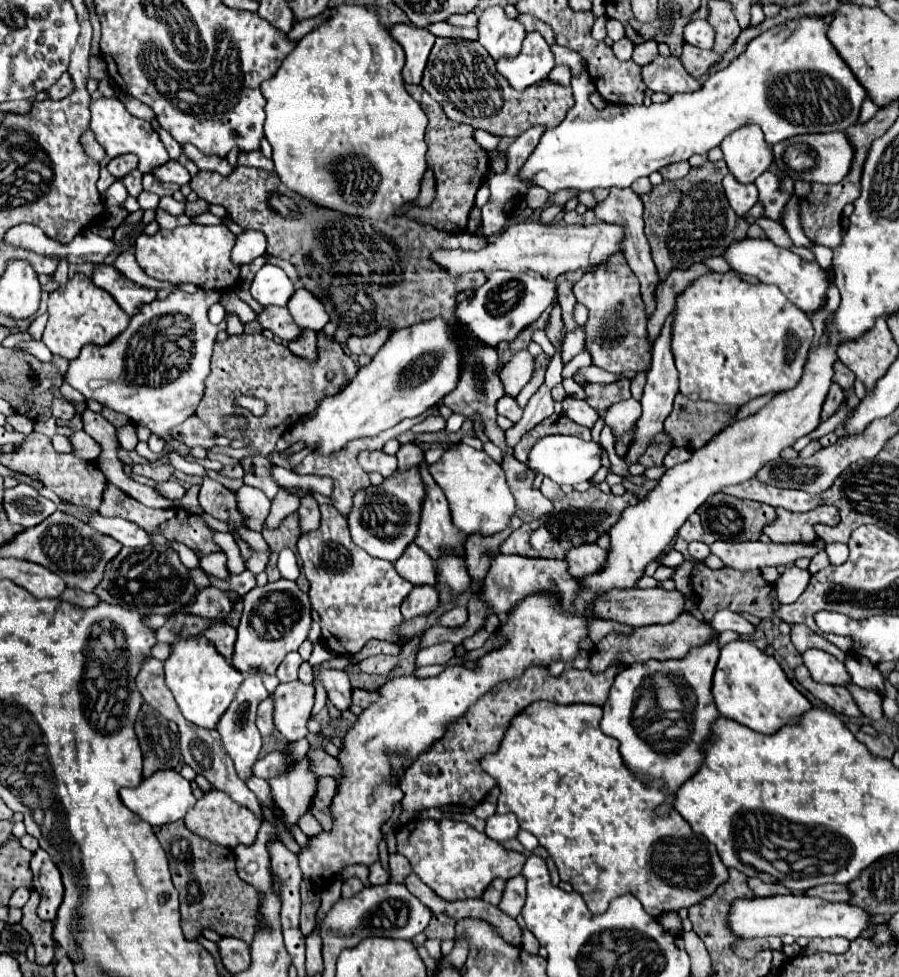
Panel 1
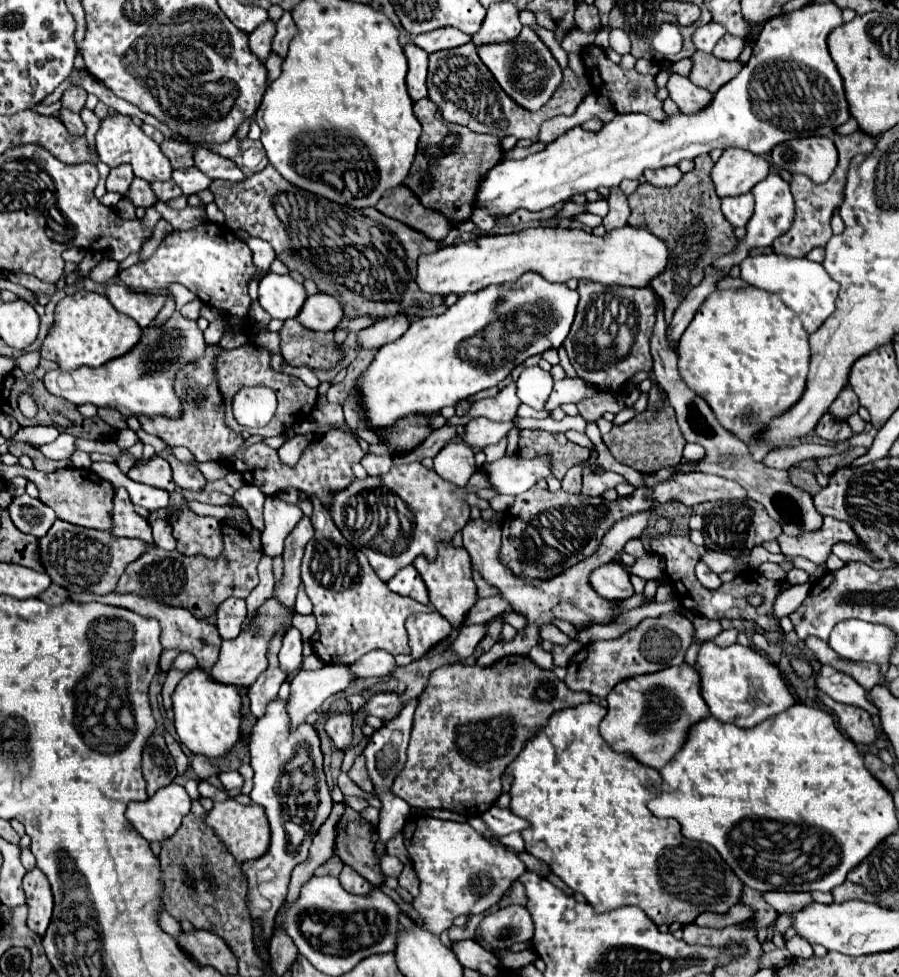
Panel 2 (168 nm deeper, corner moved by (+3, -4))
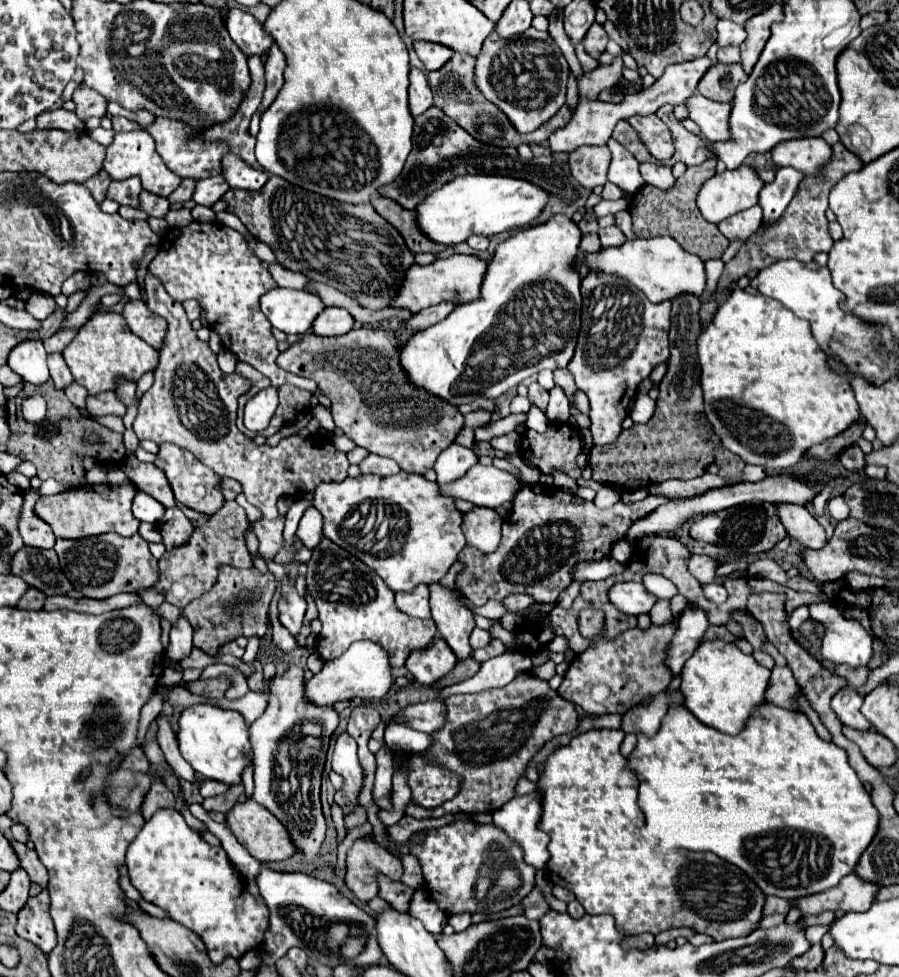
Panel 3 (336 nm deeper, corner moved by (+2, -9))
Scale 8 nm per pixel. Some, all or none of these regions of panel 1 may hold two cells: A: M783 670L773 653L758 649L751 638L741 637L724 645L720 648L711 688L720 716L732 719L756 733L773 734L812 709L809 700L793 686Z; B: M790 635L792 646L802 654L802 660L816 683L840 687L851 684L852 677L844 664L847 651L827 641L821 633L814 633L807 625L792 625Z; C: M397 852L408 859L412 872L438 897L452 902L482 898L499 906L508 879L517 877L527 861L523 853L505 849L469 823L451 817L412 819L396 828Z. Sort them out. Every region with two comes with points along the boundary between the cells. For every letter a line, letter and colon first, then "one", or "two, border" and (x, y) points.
A: one
B: two, border (802, 654), (809, 648), (819, 648), (832, 654), (843, 663)
C: two, border (506, 880), (500, 877), (495, 878), (486, 887), (481, 895), (482, 897)

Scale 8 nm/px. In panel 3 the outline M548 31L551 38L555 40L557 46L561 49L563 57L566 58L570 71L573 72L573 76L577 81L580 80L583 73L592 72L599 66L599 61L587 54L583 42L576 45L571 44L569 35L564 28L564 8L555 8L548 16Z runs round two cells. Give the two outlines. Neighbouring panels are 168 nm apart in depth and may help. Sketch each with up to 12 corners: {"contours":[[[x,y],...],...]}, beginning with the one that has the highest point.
{"contours":[[[564,8],[548,16],[548,31],[561,49],[573,76],[584,72],[564,28]],[[583,42],[574,45],[584,73],[599,66],[599,61],[585,51]]]}

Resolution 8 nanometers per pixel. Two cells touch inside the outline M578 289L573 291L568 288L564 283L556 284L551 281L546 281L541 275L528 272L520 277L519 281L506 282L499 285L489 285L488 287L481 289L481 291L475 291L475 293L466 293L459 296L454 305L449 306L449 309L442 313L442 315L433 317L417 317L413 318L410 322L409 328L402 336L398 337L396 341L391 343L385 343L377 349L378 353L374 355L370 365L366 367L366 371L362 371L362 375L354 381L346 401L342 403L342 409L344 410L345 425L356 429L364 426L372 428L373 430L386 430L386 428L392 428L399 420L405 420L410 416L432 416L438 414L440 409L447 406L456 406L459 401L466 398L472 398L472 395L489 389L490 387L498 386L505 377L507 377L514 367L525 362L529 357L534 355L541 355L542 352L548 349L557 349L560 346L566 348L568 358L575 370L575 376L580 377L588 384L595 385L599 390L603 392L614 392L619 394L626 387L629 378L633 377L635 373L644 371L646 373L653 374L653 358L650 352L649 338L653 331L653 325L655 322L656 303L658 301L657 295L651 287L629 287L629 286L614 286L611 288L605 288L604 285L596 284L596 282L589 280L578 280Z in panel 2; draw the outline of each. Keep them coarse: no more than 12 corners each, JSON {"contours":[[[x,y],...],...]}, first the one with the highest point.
{"contours":[[[528,272],[377,349],[345,425],[392,428],[563,346],[578,290]],[[578,280],[563,346],[575,376],[619,394],[653,374],[651,287]]]}

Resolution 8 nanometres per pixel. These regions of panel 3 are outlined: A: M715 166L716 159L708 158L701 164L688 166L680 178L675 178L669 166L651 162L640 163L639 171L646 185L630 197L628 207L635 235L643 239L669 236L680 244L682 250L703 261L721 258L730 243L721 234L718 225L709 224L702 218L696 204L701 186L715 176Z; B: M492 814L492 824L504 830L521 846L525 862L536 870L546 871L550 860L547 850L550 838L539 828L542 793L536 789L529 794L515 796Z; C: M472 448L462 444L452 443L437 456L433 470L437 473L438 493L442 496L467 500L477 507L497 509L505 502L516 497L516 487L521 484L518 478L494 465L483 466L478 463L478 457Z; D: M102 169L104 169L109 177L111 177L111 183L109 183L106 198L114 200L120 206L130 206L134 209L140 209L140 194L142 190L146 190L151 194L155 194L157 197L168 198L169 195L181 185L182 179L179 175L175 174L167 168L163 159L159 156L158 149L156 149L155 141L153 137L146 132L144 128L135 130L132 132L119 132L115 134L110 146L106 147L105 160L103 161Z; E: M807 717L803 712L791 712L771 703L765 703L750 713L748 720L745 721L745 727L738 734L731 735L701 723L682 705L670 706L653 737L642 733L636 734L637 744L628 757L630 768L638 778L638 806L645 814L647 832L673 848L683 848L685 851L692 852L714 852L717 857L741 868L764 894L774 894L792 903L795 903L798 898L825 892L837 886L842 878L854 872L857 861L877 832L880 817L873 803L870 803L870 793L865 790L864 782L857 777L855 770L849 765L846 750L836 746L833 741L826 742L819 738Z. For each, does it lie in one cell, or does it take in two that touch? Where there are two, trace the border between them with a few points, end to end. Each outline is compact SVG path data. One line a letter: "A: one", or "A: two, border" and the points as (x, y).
A: two, border (676, 178), (667, 189), (661, 189), (649, 184), (646, 185)
B: one
C: two, border (477, 463), (461, 477), (452, 481), (438, 483)
D: two, border (112, 181), (136, 176), (140, 180), (143, 189)
E: one

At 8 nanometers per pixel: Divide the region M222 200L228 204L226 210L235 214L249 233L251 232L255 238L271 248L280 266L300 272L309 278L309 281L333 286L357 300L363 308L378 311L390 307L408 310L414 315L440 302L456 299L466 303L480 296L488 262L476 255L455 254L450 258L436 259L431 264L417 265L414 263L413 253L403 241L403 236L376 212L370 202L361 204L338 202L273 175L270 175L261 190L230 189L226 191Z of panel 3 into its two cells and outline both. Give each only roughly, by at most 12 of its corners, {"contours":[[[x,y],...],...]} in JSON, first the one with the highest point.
{"contours":[[[273,175],[222,200],[280,266],[374,311],[414,255],[370,202]],[[455,254],[406,271],[393,309],[480,296],[488,262]]]}

